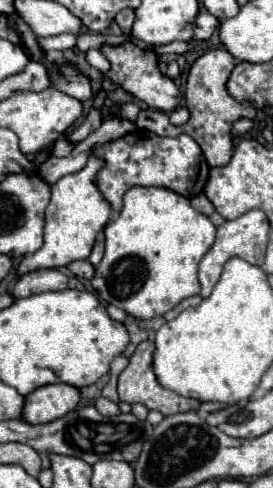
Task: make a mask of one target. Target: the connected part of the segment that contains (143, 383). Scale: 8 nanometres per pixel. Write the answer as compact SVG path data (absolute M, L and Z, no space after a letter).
M143 341L137 345L135 353L131 355L129 359L129 365L121 371L119 375L119 385L117 385L117 391L119 391L119 399L121 401L127 401L127 403L143 403L147 409L157 409L161 411L163 415L175 415L175 413L187 413L187 411L193 411L197 409L201 403L197 399L189 399L189 397L181 397L177 395L175 391L169 391L165 387L159 385L155 373L153 373L153 353L155 353L155 345L151 341Z

